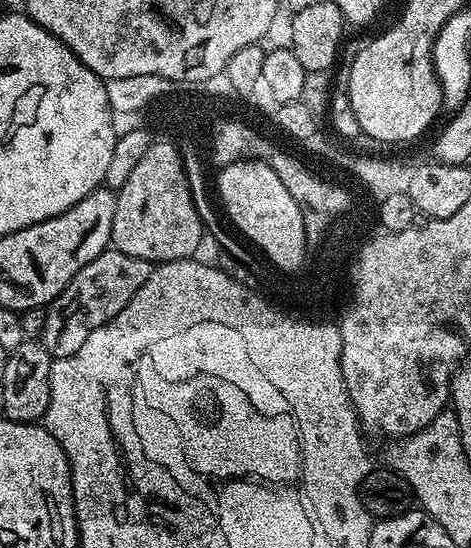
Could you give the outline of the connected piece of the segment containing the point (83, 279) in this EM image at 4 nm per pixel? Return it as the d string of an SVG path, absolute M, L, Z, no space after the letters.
M115 249L103 251L94 257L90 265L74 273L70 285L66 285L66 289L62 289L62 293L58 293L58 297L48 304L42 336L44 348L53 359L78 353L79 347L86 342L86 337L90 337L90 333L94 333L94 329L106 325L115 315L122 313L122 309L126 309L134 293L138 293L138 289L150 281L153 270L154 265L150 261L142 261L142 257L130 257Z

